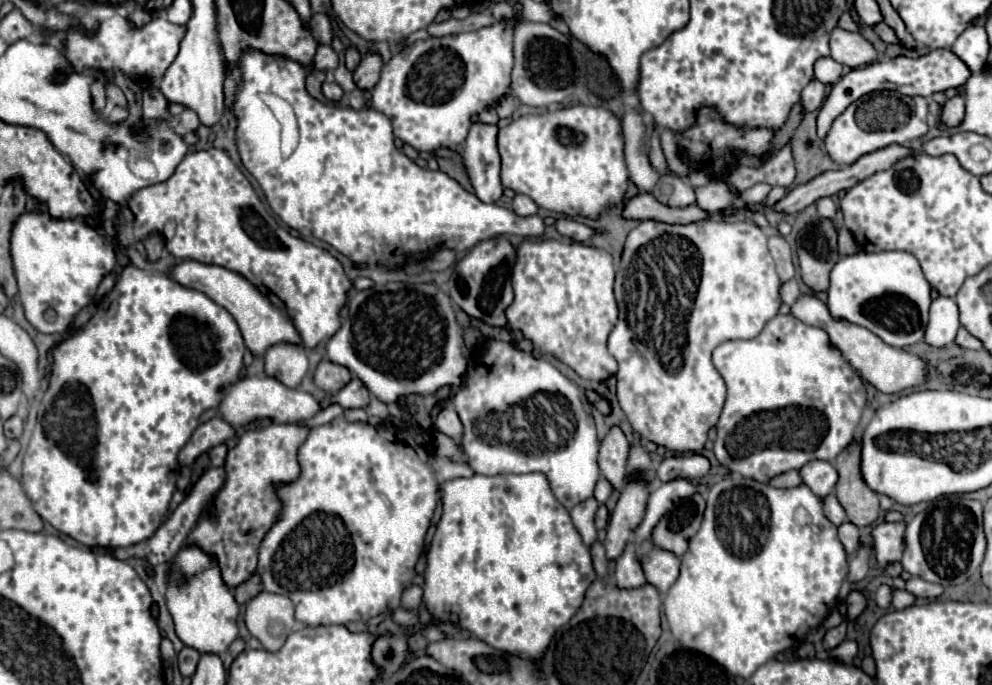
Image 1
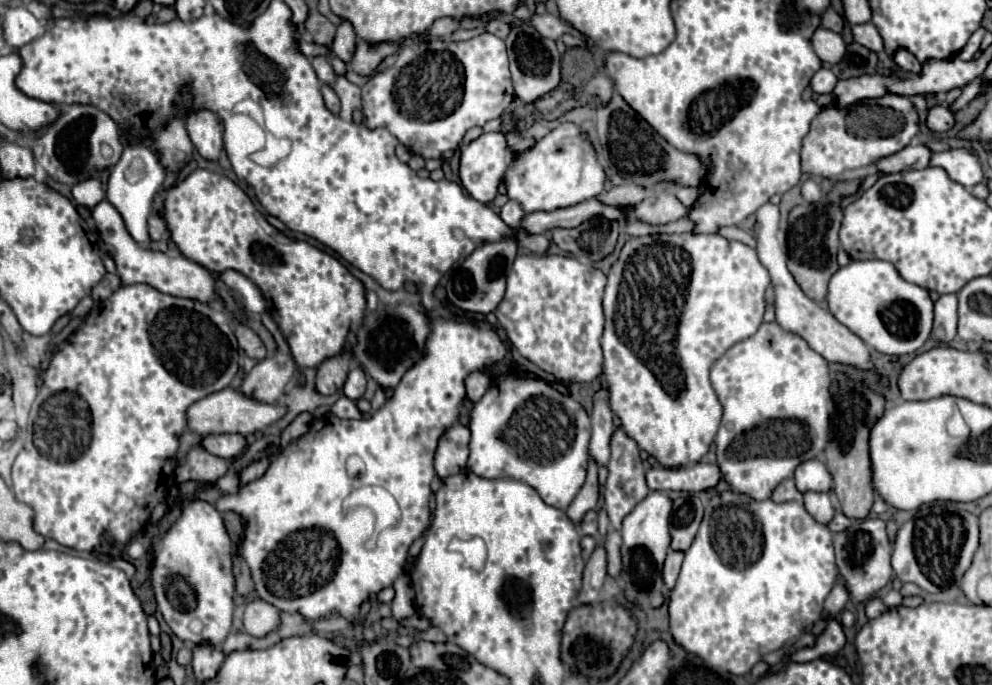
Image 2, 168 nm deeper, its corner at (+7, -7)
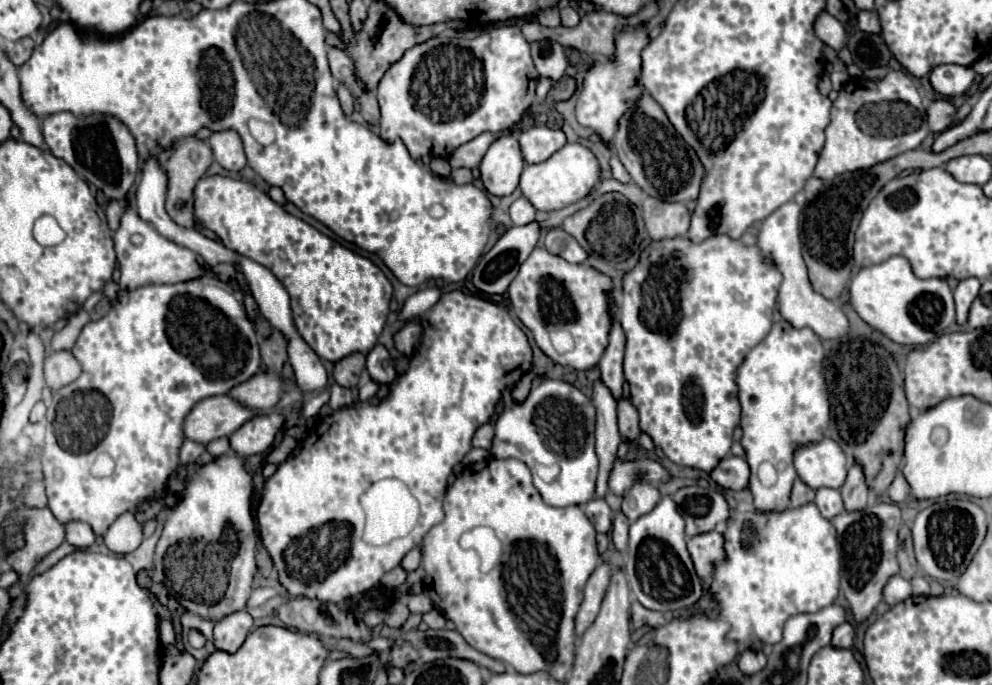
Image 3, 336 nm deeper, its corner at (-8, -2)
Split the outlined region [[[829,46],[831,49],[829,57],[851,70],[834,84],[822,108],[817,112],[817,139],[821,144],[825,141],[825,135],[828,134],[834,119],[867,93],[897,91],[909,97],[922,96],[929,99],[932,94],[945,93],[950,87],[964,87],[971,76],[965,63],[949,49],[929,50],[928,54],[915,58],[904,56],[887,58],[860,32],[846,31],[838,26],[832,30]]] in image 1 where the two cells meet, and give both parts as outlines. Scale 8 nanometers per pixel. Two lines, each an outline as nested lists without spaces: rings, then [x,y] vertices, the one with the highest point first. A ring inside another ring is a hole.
[[[838,26],[832,30],[829,46],[829,57],[850,69],[877,63],[884,57],[860,32],[846,31]]]
[[[949,49],[929,50],[928,54],[915,58],[904,56],[896,58],[883,57],[877,63],[851,69],[850,72],[843,75],[834,84],[822,108],[817,112],[817,139],[822,144],[834,119],[841,115],[854,101],[867,95],[867,93],[897,91],[909,97],[922,96],[929,99],[932,94],[937,92],[945,93],[950,87],[964,87],[970,76],[971,72],[965,63]]]

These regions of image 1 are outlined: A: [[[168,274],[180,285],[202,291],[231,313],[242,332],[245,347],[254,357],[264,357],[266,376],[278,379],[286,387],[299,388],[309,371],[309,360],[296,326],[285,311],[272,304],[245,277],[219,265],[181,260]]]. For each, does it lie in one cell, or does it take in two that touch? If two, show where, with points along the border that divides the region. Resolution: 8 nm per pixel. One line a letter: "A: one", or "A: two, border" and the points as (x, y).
A: two, border (302, 346), (300, 344), (277, 342), (264, 356)

